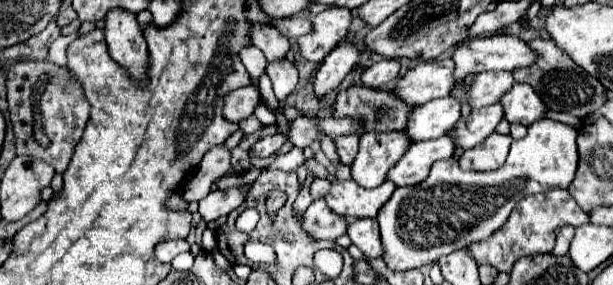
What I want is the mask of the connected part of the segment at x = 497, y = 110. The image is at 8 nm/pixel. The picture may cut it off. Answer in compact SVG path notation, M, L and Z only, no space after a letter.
M493 104L487 108L471 110L467 118L459 118L459 122L447 132L455 144L455 148L467 150L473 144L479 144L489 134L495 132L495 126L503 120L501 104Z

